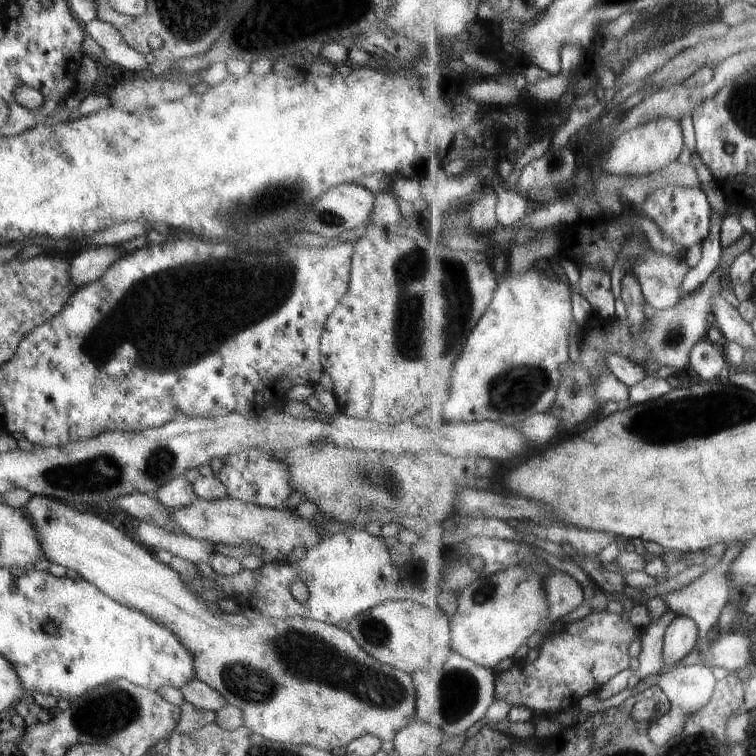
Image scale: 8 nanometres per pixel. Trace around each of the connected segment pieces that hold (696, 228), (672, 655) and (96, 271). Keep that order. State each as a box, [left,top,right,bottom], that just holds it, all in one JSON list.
[[639,186,714,254],[664,615,700,666],[68,245,122,290]]

